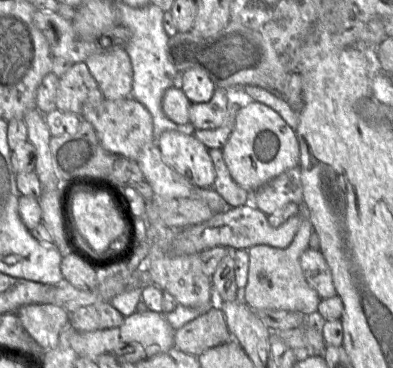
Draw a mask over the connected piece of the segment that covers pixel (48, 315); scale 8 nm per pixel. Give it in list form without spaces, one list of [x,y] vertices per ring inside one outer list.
[[[53,304],[24,305],[16,314],[24,329],[45,351],[58,345],[60,334],[69,324],[68,311]]]

